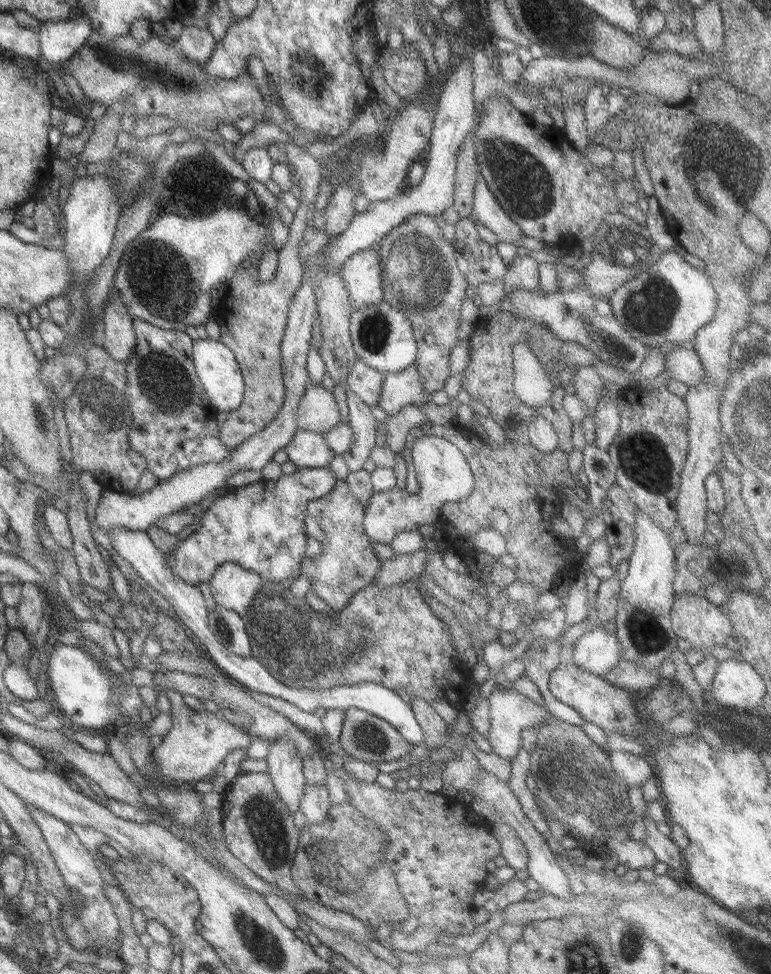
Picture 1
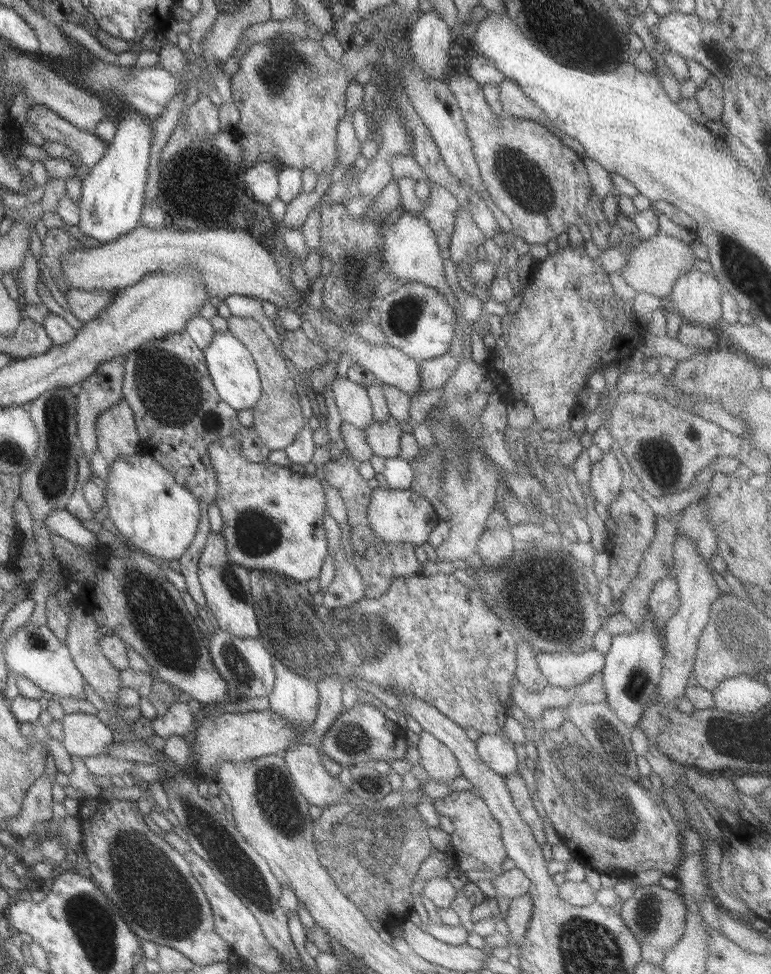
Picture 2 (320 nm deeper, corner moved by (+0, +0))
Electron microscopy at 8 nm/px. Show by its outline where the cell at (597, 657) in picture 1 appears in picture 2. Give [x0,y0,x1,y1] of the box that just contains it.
[535,648,604,688]

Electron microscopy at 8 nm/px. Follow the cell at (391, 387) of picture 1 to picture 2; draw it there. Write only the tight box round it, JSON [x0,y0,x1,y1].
[418,353,458,394]

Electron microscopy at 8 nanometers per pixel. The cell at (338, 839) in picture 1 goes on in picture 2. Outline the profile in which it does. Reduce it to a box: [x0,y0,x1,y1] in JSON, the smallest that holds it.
[312,801,432,934]

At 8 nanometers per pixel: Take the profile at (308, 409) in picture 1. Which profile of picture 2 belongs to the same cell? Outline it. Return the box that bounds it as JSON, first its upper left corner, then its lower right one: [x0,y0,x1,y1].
[332,377,373,429]

